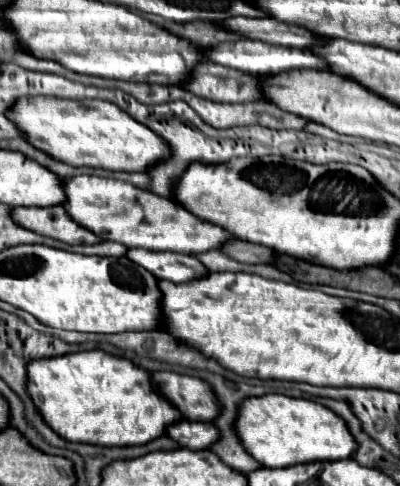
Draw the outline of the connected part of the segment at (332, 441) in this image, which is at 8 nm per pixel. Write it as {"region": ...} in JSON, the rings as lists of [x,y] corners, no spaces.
{"region":[[[284,394],[252,396],[242,400],[234,420],[234,430],[244,450],[266,468],[284,468],[316,460],[342,460],[350,458],[356,450],[354,438],[336,414],[316,402]]]}

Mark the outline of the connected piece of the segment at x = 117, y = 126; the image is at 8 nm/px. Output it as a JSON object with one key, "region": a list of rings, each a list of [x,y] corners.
{"region":[[[26,96],[14,102],[14,106],[6,112],[6,118],[14,122],[14,126],[22,132],[22,138],[36,150],[72,166],[146,172],[158,160],[168,158],[168,146],[162,138],[140,122],[132,120],[118,106],[104,100]]]}

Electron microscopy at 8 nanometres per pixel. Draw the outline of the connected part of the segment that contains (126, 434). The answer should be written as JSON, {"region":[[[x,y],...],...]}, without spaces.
{"region":[[[90,350],[90,352],[76,352],[76,354],[64,354],[64,356],[54,356],[54,358],[42,358],[38,362],[28,362],[26,366],[26,388],[30,390],[30,398],[36,406],[36,410],[40,412],[40,416],[44,418],[44,422],[62,438],[66,438],[68,442],[84,442],[84,444],[94,444],[94,446],[138,446],[138,444],[146,444],[158,436],[164,434],[164,428],[172,422],[178,422],[182,416],[180,412],[170,404],[166,402],[164,398],[160,398],[150,382],[150,374],[138,366],[134,366],[130,360],[126,358],[120,358],[120,356],[112,356],[112,354],[106,354],[102,350]]]}

